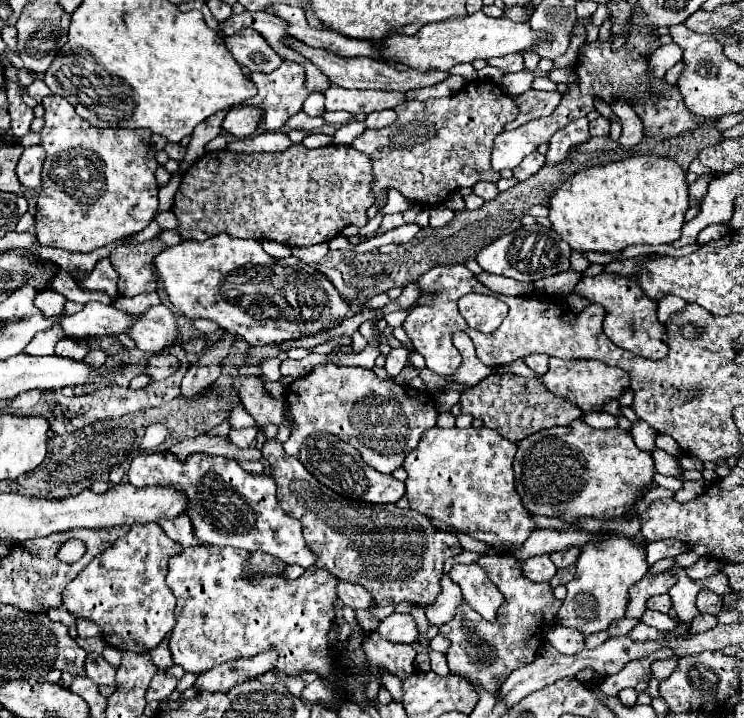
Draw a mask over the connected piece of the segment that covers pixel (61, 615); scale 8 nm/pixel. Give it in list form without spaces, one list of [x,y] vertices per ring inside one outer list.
[[[59,605],[57,609],[49,609],[49,611],[47,611],[47,617],[49,617],[51,621],[61,621],[61,623],[65,623],[67,627],[71,627],[71,625],[75,627],[75,623],[77,623],[77,621],[75,621],[75,617],[73,617],[73,615],[69,615],[69,613],[67,613],[67,609],[65,609],[63,605]]]

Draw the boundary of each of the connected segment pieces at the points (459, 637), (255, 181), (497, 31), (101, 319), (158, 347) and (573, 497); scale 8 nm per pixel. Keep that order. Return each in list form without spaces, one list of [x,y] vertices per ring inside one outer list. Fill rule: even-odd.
[[[483,555],[477,561],[489,579],[503,593],[505,601],[497,611],[497,621],[481,619],[473,609],[465,609],[465,601],[457,607],[455,617],[439,627],[439,633],[451,641],[445,657],[449,671],[461,675],[489,693],[497,693],[509,673],[521,665],[529,665],[537,657],[545,633],[553,627],[561,601],[555,599],[549,582],[533,582],[521,575],[521,561],[511,555]],[[497,677],[497,681],[493,681]]]
[[[291,145],[283,153],[215,151],[205,153],[187,169],[175,195],[173,213],[181,225],[179,233],[185,239],[205,241],[219,233],[229,233],[231,237],[241,239],[271,239],[289,247],[309,247],[315,243],[331,241],[347,225],[367,225],[367,209],[375,203],[371,181],[373,165],[369,157],[357,153],[357,149],[349,145],[327,145],[319,149]]]
[[[483,11],[475,15],[467,15],[465,19],[447,19],[441,23],[429,23],[415,35],[399,35],[391,33],[381,41],[373,41],[373,45],[381,45],[385,49],[385,61],[403,63],[417,71],[449,71],[457,63],[471,63],[475,59],[491,59],[503,57],[509,53],[523,53],[531,49],[533,43],[541,41],[543,35],[531,31],[529,23],[513,23],[511,19],[487,17]]]
[[[87,303],[83,311],[65,315],[59,321],[67,337],[97,337],[97,335],[121,335],[133,325],[133,315],[119,311],[115,305]]]
[[[157,305],[157,307],[151,307],[147,313],[139,315],[135,327],[129,329],[127,335],[135,339],[141,351],[161,353],[177,341],[179,327],[169,307]]]
[[[577,419],[565,427],[543,429],[523,439],[519,443],[513,461],[513,471],[515,471],[515,489],[521,495],[525,509],[529,509],[529,513],[533,515],[557,517],[565,523],[583,517],[593,517],[593,519],[621,517],[633,505],[641,489],[653,481],[655,475],[653,457],[635,445],[631,433],[621,429],[599,431],[589,427],[583,419]]]

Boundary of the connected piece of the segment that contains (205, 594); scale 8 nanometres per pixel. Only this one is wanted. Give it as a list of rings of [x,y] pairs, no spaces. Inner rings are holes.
[[[209,545],[184,548],[180,554],[171,557],[167,585],[177,597],[177,611],[175,611],[177,625],[173,629],[169,647],[171,647],[175,663],[189,673],[205,673],[219,663],[241,659],[241,657],[253,657],[261,651],[275,649],[279,653],[275,671],[285,675],[315,671],[323,675],[323,679],[329,679],[335,687],[341,687],[339,685],[339,677],[341,677],[339,655],[337,651],[329,647],[329,639],[327,639],[327,633],[335,619],[333,603],[337,599],[337,591],[335,591],[337,577],[333,577],[325,569],[309,567],[295,581],[287,581],[281,575],[257,577],[247,581],[243,579],[243,561],[247,557],[249,553],[243,549],[233,549],[233,547],[221,549],[221,547],[209,547]]]

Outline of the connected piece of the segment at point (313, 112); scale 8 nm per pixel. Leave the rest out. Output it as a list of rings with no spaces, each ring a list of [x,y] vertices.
[[[313,93],[305,100],[303,111],[311,117],[320,117],[325,112],[324,95]]]

